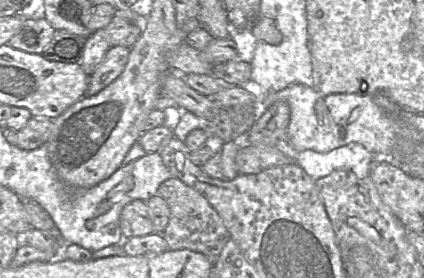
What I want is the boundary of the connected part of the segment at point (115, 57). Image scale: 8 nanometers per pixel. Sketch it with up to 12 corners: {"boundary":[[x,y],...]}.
{"boundary":[[110,47],[89,76],[86,96],[112,83],[124,70],[129,47]]}

